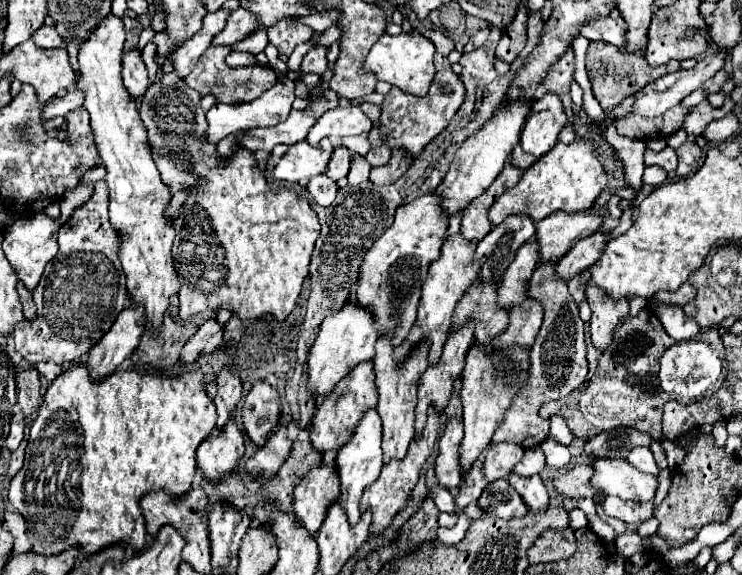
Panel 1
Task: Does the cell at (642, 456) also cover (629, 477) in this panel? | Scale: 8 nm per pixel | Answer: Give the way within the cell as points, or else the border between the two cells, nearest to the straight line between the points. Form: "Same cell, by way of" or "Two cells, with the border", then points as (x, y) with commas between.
Two cells, with the border (627, 459), (627, 463), (630, 463), (631, 467), (637, 468), (639, 471), (654, 475), (656, 477)

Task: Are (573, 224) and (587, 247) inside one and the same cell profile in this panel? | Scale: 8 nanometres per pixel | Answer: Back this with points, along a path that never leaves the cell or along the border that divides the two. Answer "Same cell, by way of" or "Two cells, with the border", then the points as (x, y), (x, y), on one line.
Two cells, with the border (558, 261), (582, 238), (601, 231)

